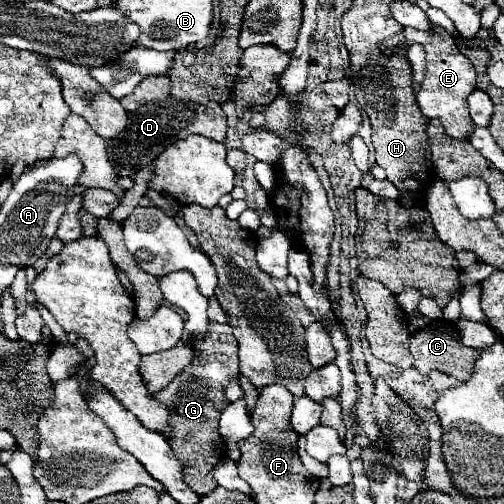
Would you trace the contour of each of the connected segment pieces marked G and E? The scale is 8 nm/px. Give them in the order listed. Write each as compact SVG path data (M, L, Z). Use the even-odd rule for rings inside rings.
M209 322L207 334L199 342L199 346L193 346L193 352L193 362L185 370L181 370L167 388L157 392L155 398L167 404L171 410L175 434L173 438L169 438L169 444L183 464L187 486L193 488L199 496L205 496L217 488L213 470L217 462L225 458L225 442L221 440L217 430L217 418L221 416L221 410L225 410L225 406L229 404L229 400L225 398L225 388L231 378L239 376L237 342L233 338L233 330L229 330L229 324Z
M433 25L431 32L433 32L432 35L423 30L415 30L415 28L403 28L401 34L385 38L381 42L381 50L385 52L385 56L397 56L399 54L399 56L407 58L407 50L409 50L411 44L425 46L425 50L427 50L427 56L425 56L427 72L425 72L425 80L421 82L421 86L415 92L419 110L427 118L439 118L445 132L451 138L469 140L471 134L475 132L475 124L471 122L471 116L469 116L467 96L477 88L475 67L467 57L461 54L456 46L455 39L447 30Z

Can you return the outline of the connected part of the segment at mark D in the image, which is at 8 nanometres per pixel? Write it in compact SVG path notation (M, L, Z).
M163 98L157 102L149 102L139 106L133 112L127 112L127 128L113 140L107 140L107 154L119 176L133 178L139 170L143 170L169 142L185 138L189 134L201 134L215 142L225 142L227 138L227 120L217 102L195 104L183 102L175 98Z

